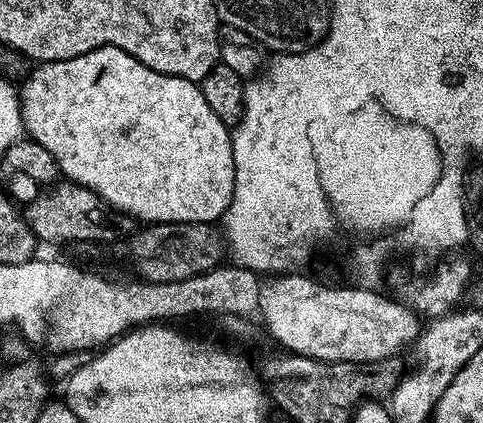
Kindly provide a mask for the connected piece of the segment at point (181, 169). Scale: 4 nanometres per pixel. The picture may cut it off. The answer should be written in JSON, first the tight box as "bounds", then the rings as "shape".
{"bounds":[19,46,237,224],"shape":[[[115,46],[96,48],[87,54],[79,54],[66,60],[47,60],[38,63],[25,77],[19,88],[21,98],[21,123],[28,139],[35,141],[51,158],[55,158],[58,173],[66,181],[81,184],[95,194],[99,194],[112,208],[118,208],[132,216],[134,221],[149,224],[213,224],[224,217],[229,203],[233,201],[233,191],[237,185],[237,167],[233,157],[233,138],[230,125],[224,124],[207,106],[207,98],[203,98],[200,87],[187,78],[179,78],[171,74],[163,74],[159,70],[151,70],[151,66],[143,66],[131,54],[119,50]]]}

